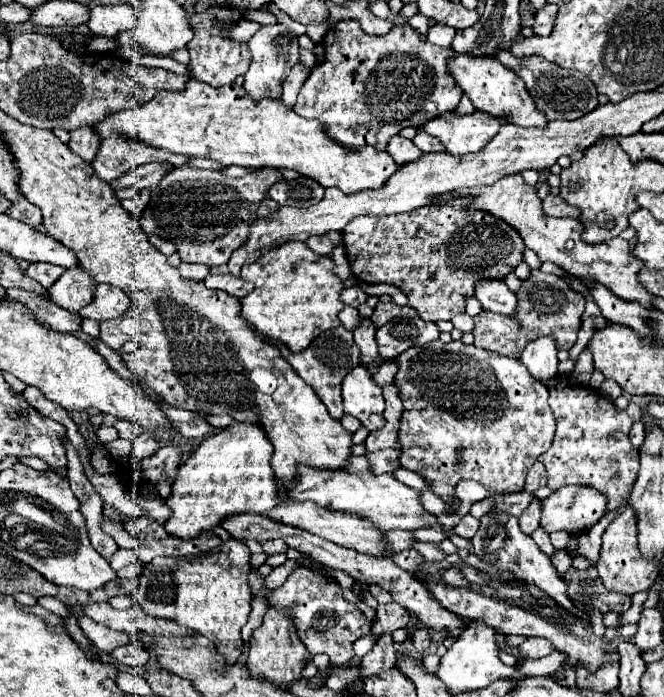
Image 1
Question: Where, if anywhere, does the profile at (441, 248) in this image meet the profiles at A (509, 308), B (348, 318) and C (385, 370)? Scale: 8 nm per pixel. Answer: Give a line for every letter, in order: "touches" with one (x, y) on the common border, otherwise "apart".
A: touches (485, 279)
B: apart
C: apart

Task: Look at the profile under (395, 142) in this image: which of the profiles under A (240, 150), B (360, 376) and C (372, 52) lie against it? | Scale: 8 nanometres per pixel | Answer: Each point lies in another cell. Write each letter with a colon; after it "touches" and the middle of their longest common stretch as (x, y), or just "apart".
A: touches (392, 157)
B: apart
C: touches (389, 139)

